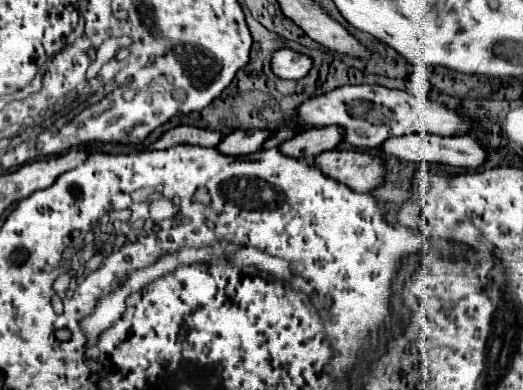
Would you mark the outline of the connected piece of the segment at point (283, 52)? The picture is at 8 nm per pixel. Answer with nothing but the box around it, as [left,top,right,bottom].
[271,49,313,79]

